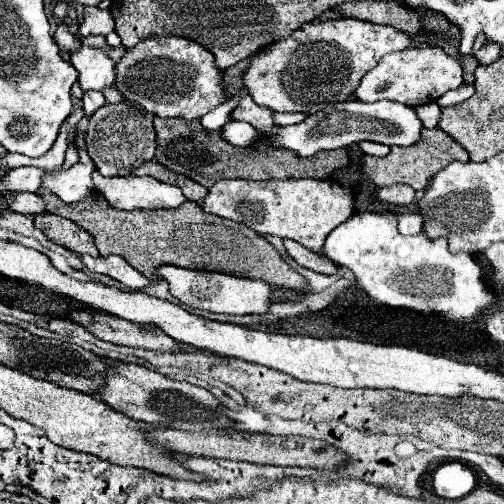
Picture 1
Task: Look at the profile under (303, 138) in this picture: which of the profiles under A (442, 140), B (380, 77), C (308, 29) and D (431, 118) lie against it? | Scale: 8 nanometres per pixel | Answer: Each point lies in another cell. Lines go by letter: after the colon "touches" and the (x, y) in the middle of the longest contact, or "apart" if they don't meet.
A: touches (410, 145)
B: touches (386, 99)
C: touches (330, 106)
D: touches (419, 117)

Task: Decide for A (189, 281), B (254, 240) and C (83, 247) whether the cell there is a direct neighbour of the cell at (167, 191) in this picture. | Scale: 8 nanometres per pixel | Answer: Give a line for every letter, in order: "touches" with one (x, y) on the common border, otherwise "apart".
A: apart
B: touches (136, 208)
C: apart

